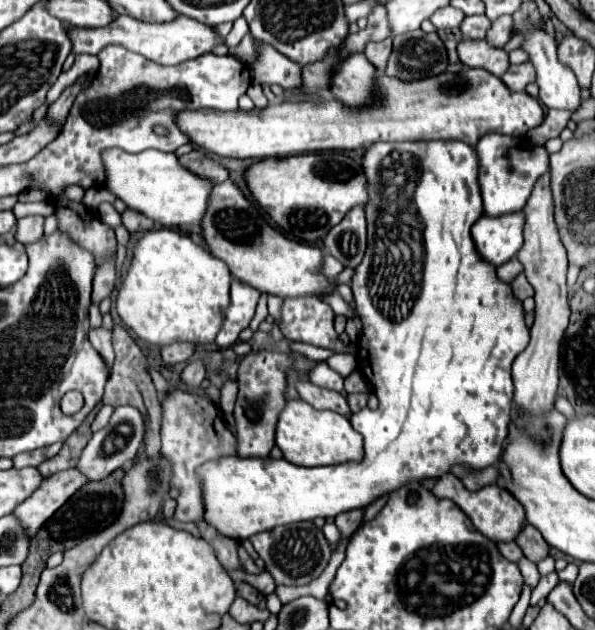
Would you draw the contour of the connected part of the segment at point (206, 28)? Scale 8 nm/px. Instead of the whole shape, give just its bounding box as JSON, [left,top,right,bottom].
[69,16,225,66]

